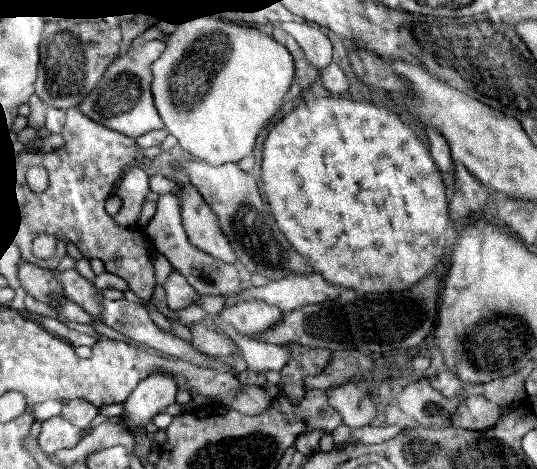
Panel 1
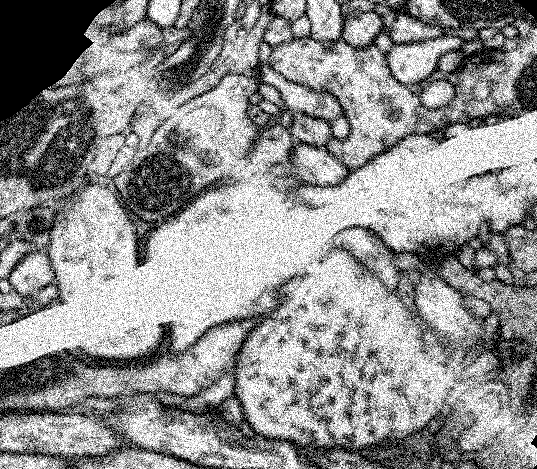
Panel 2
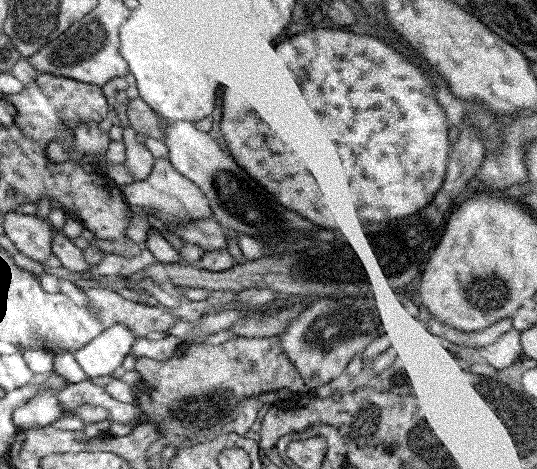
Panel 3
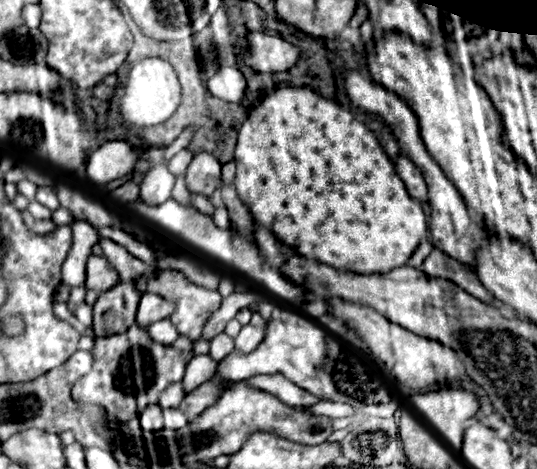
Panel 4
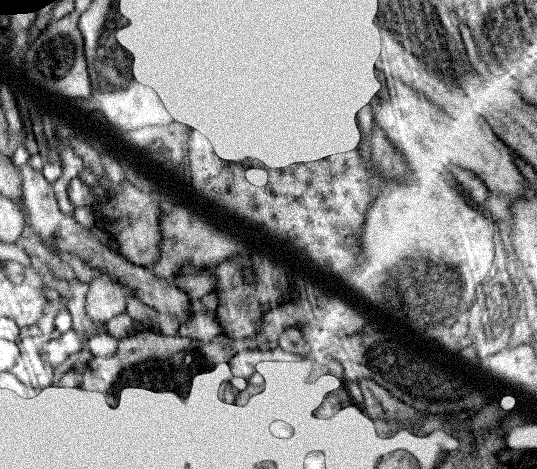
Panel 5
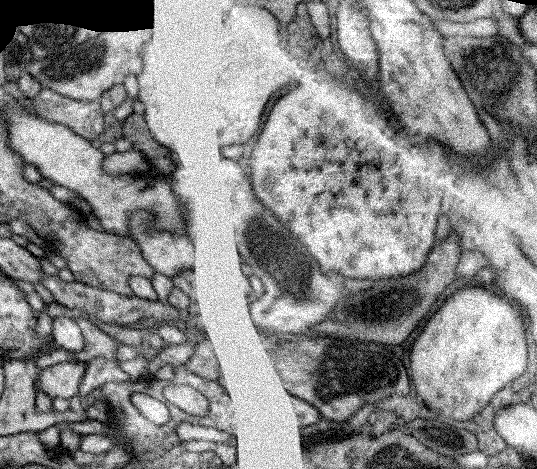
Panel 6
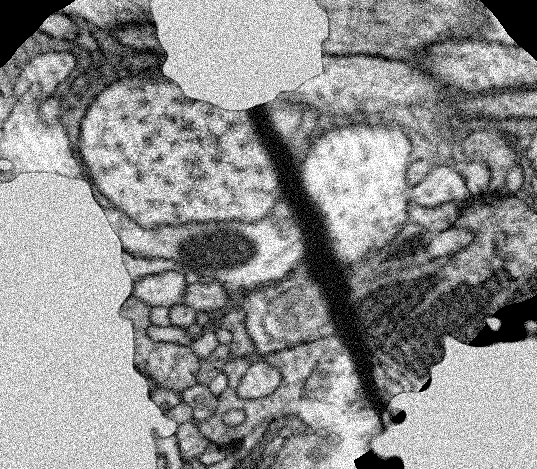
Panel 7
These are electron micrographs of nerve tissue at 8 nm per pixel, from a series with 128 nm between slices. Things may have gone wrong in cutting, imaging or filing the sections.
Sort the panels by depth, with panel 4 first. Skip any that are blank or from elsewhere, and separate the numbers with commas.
4, 2, 7, 6, 3, 1, 5

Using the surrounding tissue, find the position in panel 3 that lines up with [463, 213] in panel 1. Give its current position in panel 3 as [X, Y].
[463, 149]

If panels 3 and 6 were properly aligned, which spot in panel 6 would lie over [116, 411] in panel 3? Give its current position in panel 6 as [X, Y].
[76, 433]

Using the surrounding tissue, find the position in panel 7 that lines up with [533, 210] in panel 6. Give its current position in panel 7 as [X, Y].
[335, 3]

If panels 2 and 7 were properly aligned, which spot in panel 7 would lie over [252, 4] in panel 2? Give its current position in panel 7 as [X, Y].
[233, 443]

